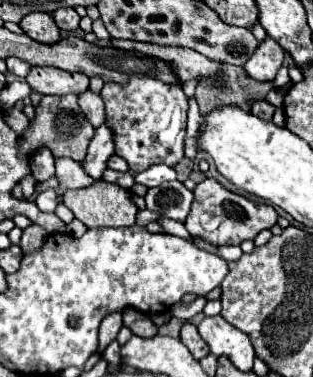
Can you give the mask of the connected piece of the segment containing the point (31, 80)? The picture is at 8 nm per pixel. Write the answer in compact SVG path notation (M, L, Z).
M31 67L27 83L41 95L83 93L89 89L89 77L83 73L69 73L57 67Z

